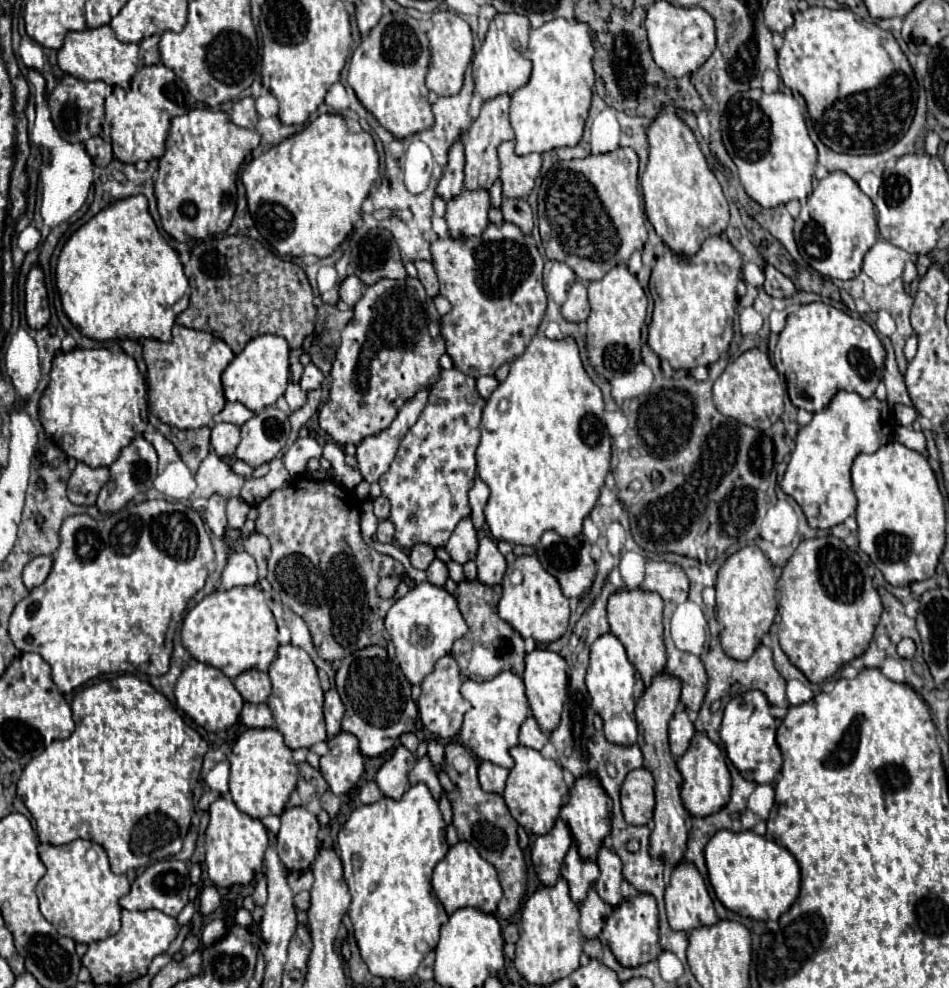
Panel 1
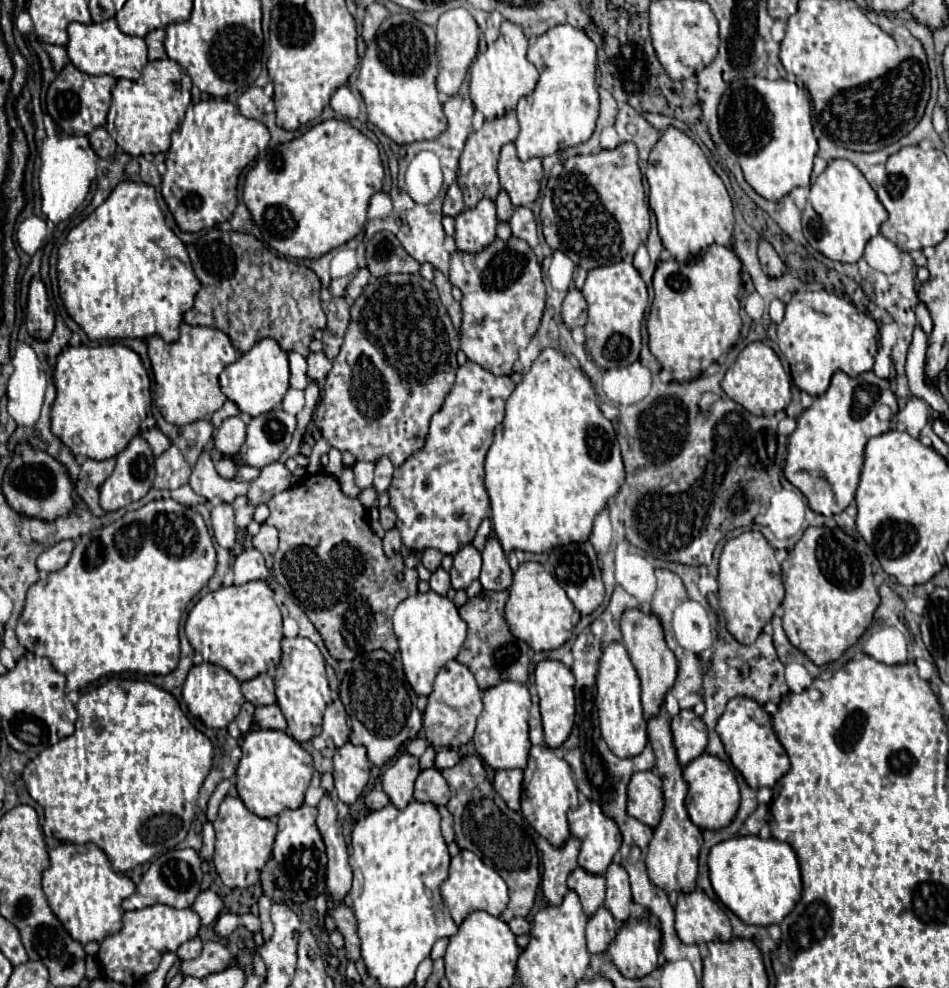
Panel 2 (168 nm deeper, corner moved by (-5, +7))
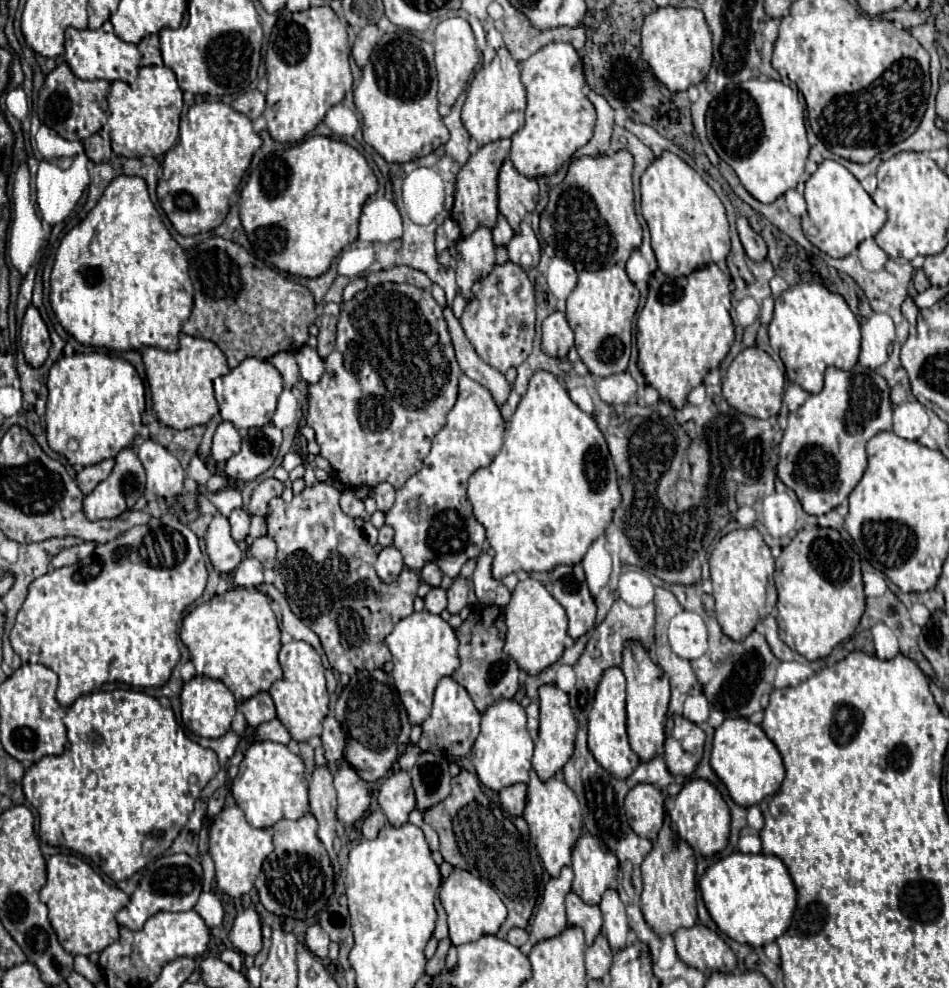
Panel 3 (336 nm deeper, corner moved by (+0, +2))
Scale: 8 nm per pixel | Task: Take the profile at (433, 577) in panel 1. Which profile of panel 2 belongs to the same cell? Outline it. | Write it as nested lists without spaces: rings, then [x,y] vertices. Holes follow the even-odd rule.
[[[439,567],[439,569],[431,575],[429,585],[431,585],[431,591],[435,591],[435,593],[439,593],[439,595],[447,595],[447,591],[449,591],[449,587],[451,587],[449,573],[447,573],[443,567]]]

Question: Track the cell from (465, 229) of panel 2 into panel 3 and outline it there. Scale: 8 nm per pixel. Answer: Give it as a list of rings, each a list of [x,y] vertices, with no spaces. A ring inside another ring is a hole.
[[[478,226],[472,234],[462,236],[454,246],[456,260],[456,282],[466,300],[472,298],[472,284],[488,274],[496,262],[492,230],[486,226]]]

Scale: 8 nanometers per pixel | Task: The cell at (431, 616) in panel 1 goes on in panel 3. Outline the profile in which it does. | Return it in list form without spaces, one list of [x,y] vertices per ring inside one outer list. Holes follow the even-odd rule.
[[[428,610],[412,612],[410,616],[402,618],[394,630],[386,638],[390,652],[392,652],[392,678],[396,684],[396,690],[402,698],[402,704],[406,706],[408,718],[412,724],[422,724],[432,708],[432,696],[434,688],[440,678],[450,676],[458,668],[458,638],[454,628],[442,620],[438,614],[432,614]]]

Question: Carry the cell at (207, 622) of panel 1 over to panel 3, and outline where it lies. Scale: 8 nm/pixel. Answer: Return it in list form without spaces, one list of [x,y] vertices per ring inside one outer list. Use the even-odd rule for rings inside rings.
[[[232,588],[224,592],[222,596],[214,596],[208,602],[198,604],[192,612],[186,614],[180,630],[180,638],[190,650],[192,662],[196,666],[198,674],[222,680],[236,700],[246,700],[262,690],[268,690],[280,676],[280,664],[278,664],[278,652],[280,652],[280,628],[276,622],[276,616],[270,608],[270,598],[254,588]]]

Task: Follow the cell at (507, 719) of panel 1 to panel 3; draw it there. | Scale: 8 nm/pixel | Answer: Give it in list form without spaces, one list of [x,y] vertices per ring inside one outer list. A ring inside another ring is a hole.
[[[500,698],[486,708],[486,712],[482,714],[482,730],[472,746],[472,764],[476,768],[480,782],[486,788],[500,792],[502,788],[518,782],[526,784],[532,750],[534,750],[534,744],[526,730],[526,712],[516,700]]]

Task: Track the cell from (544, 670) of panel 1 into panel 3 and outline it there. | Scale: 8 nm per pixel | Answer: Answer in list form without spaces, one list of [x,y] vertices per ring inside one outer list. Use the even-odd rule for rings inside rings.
[[[542,684],[538,688],[540,694],[540,736],[532,756],[532,768],[538,772],[542,780],[554,776],[562,766],[568,762],[570,754],[574,752],[574,738],[576,738],[576,720],[568,706],[568,694],[558,690],[556,684]]]

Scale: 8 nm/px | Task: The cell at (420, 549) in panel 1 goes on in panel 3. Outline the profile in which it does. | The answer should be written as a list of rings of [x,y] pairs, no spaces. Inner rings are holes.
[[[428,562],[422,570],[420,570],[420,578],[430,584],[430,586],[440,586],[440,578],[442,578],[442,572],[440,568],[434,564],[434,562]]]

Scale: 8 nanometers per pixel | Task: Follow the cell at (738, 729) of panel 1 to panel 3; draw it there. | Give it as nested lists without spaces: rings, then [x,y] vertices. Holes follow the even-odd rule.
[[[726,718],[714,732],[714,746],[710,764],[718,778],[726,784],[730,796],[740,806],[752,806],[762,802],[766,796],[772,796],[784,778],[782,756],[764,730],[758,724],[752,724],[748,718]]]

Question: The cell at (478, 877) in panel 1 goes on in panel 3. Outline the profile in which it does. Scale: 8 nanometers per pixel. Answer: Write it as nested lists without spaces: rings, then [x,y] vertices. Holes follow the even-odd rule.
[[[460,868],[452,870],[452,874],[444,880],[440,888],[440,902],[448,916],[450,940],[454,946],[474,942],[482,934],[496,934],[500,924],[506,920],[506,906],[498,898],[496,890],[484,880],[472,876],[468,870],[460,870]]]

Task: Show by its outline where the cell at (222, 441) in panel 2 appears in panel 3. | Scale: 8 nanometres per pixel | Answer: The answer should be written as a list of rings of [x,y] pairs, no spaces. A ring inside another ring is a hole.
[[[220,422],[214,434],[212,444],[212,458],[216,462],[226,462],[230,456],[234,456],[240,450],[240,434],[234,428],[232,422]]]

